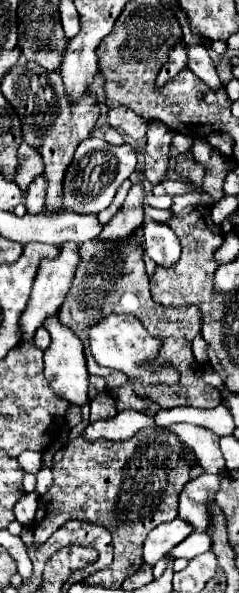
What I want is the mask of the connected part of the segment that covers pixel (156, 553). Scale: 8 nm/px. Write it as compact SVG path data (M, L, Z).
M180 518L162 522L154 530L150 530L144 542L144 564L154 566L166 552L170 552L176 544L180 544L192 530L192 526Z

